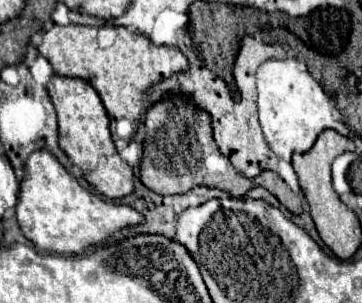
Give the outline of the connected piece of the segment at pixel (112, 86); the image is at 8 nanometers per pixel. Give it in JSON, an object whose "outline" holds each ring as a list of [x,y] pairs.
{"outline":[[[54,24],[42,36],[38,52],[52,64],[58,76],[76,76],[90,82],[100,94],[110,120],[128,118],[132,122],[140,120],[142,114],[142,96],[146,88],[160,82],[162,78],[172,76],[178,70],[188,68],[186,56],[174,46],[156,46],[148,36],[132,32],[124,26],[118,28],[116,40],[108,48],[100,48],[96,42],[96,26]]]}

